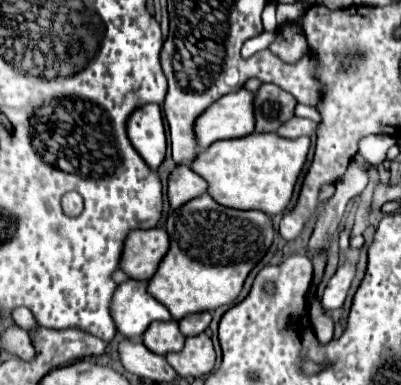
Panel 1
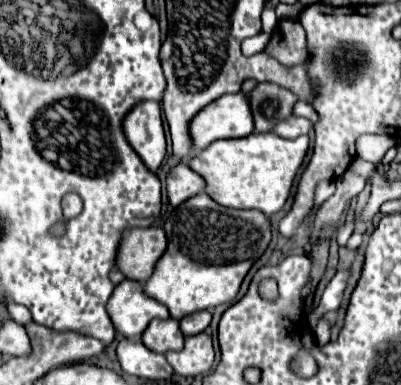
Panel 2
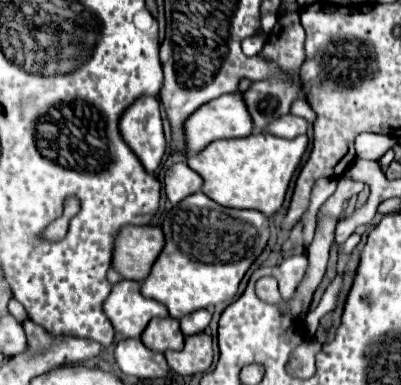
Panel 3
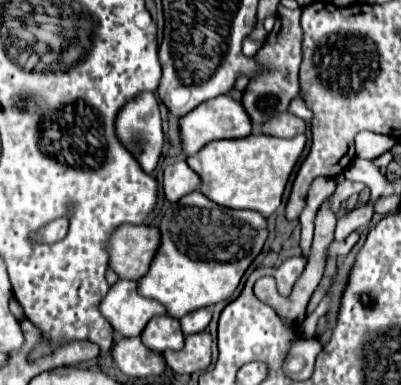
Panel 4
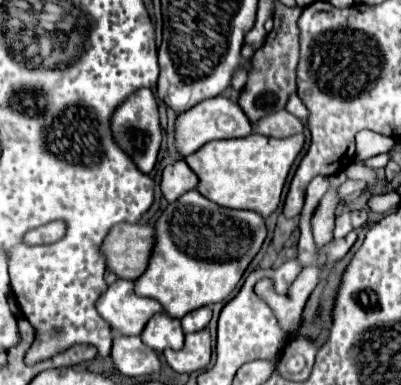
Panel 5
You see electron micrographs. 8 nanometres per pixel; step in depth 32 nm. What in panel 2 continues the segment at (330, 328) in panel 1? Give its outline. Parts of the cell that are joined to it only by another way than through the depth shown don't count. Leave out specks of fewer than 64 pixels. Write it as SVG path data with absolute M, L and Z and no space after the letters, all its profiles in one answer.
M320 320L318 326L316 326L314 336L316 336L316 342L318 342L320 346L324 346L324 344L330 340L330 324L328 324L326 320Z

